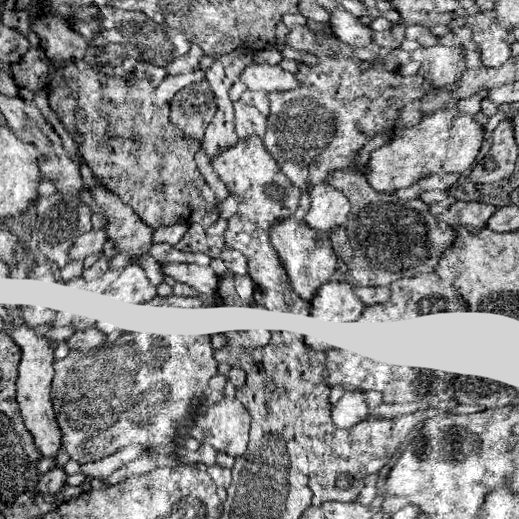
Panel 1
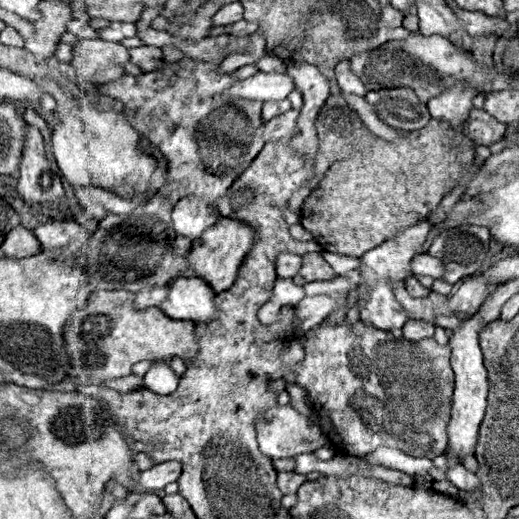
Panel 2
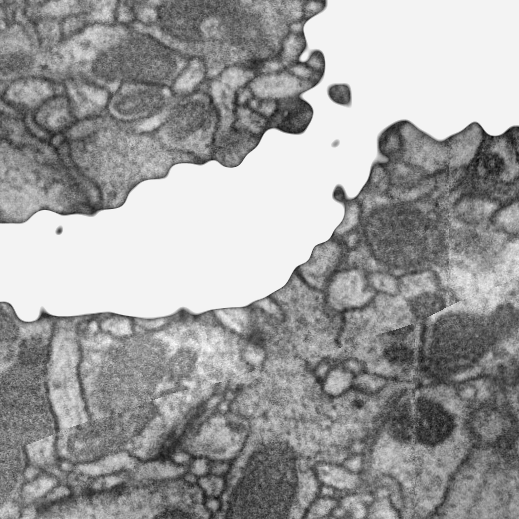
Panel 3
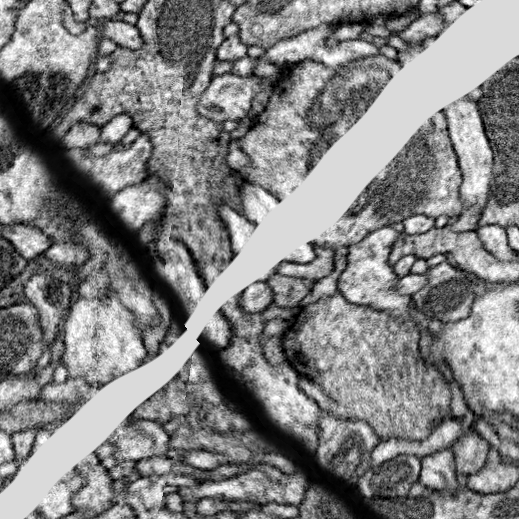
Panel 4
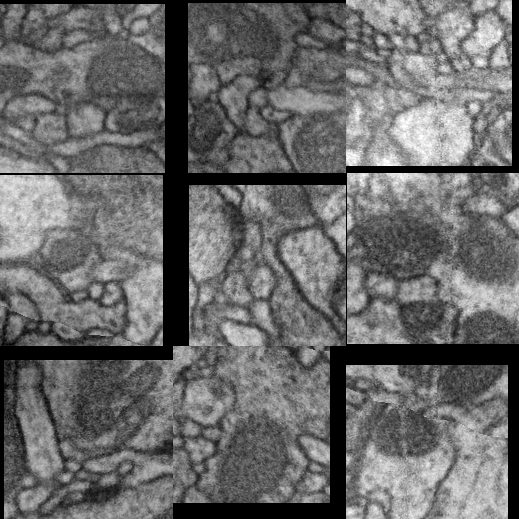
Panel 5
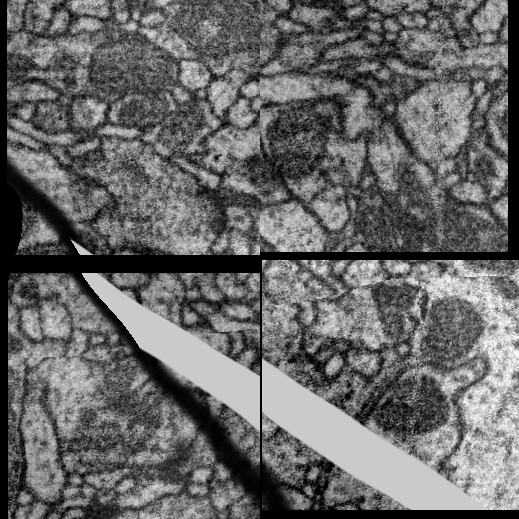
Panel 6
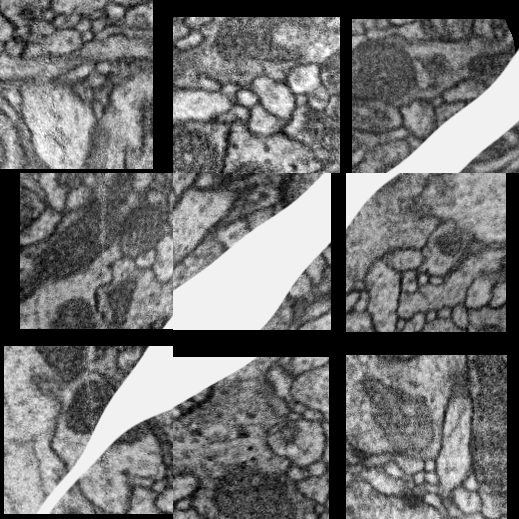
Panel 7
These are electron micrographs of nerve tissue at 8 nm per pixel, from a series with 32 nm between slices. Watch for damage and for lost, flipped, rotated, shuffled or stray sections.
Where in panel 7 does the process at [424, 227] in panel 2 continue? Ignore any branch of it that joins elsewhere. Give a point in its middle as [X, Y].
[385, 287]

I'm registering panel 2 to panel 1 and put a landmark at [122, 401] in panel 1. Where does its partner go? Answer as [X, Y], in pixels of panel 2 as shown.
[392, 401]

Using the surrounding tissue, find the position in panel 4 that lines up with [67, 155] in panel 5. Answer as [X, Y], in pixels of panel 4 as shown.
[453, 421]

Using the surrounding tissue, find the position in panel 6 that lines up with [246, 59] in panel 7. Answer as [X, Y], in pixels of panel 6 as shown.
[249, 52]

